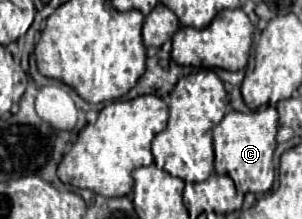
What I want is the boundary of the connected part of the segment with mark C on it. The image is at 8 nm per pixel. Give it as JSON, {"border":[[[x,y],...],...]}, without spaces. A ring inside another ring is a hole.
{"border":[[[273,106],[261,107],[251,110],[250,113],[230,111],[224,119],[212,130],[214,147],[214,170],[218,175],[232,177],[234,185],[242,193],[266,193],[270,191],[275,180],[275,166],[273,162],[274,149],[276,149],[276,129],[278,129],[278,111]]]}

